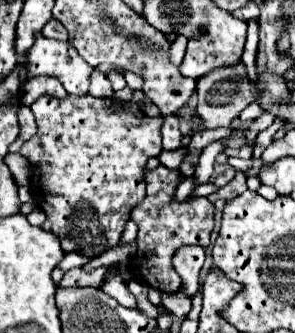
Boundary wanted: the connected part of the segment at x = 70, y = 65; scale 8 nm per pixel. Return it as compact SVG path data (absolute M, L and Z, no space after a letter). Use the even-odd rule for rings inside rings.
M36 34L32 50L28 50L28 62L24 62L24 72L28 78L34 76L54 76L62 82L68 94L84 96L88 94L88 82L92 76L92 66L76 54L76 48L68 42L50 40Z

